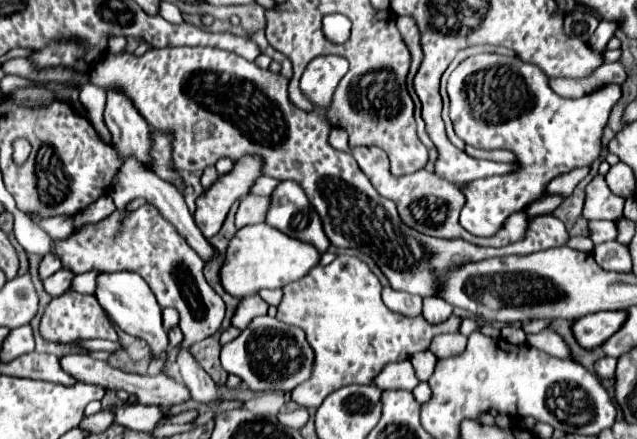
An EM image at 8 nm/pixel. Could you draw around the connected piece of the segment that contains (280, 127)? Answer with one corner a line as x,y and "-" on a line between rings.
165,47
165,49
149,49
149,51
147,51
145,55
141,55
141,57
137,57
137,55
133,55
133,53
127,53
127,51
117,53
117,55
113,55
113,53
105,53
105,57
93,67
93,71
89,73
89,77
91,77
91,83
95,83
97,87
109,87
109,85
111,85
111,87
121,89
121,91
133,101
133,105
137,107
137,111
147,119
147,123
149,123
153,129
159,129
159,131
171,131
171,133
173,133
173,137
175,137
175,141
173,141
173,163
175,163
175,167
177,167
179,171
183,171
183,169
185,169
185,171
203,171
205,167
215,165
217,159
221,159
221,157
231,157
233,161
237,161
237,159
241,159
243,155
249,155
249,153
257,153
257,155
261,155
261,157
265,159
265,169
263,169
265,175
271,175
271,177
275,177
275,179
279,179
279,181
293,179
293,181
297,181
297,183
305,189
309,201
313,203
313,207
317,209
317,213
319,213
319,217
321,217
321,221
323,221
323,231
325,231
325,235
329,237
329,241
331,241
335,247
353,247
353,249
361,249
365,255
373,257
373,261
375,261
375,263
379,265
379,269
385,273
385,277
389,279
389,283
391,283
393,289
407,291
407,293
415,293
415,295
421,295
421,297
429,297
429,295
435,295
435,277
437,277
437,275
443,275
443,273
445,273
447,269
451,269
451,267
465,265
465,263
469,263
469,261
483,261
483,259
499,257
499,255
511,255
511,253
525,255
525,253
535,253
535,251
543,251
543,249
551,249
551,247
561,247
561,245
565,245
567,239
569,239
569,233
567,233
565,225
563,225
559,219
555,219
553,215
541,215
541,217
531,219
531,221
529,221
529,229
527,229
525,239
519,241
519,243
505,245
505,247
501,247
501,249
493,249
493,247
477,247
477,245
471,245
471,243
467,243
467,241
463,241
463,239
437,239
437,237
427,237
427,235
423,235
423,233
417,233
415,229
403,225
403,221
401,221
399,215
397,215
397,209
395,209
395,203
393,203
393,201
389,201
389,199
377,195
377,191
371,187
371,181
369,181
369,179
363,175
363,171
357,167
353,155
351,155
351,153
335,151
335,149
327,143
327,135
329,135
331,127
329,127
329,123
327,123
327,119
325,119
325,115
323,115
325,111
319,111
319,109
317,109
317,111
305,113
305,111
297,109
297,107
289,101
289,95
287,95
287,83
289,83
289,81
287,81
283,75
275,75
275,73
271,73
271,71
259,69
255,63
245,61
245,59
239,57
239,55
231,55
229,51
213,49
213,47

